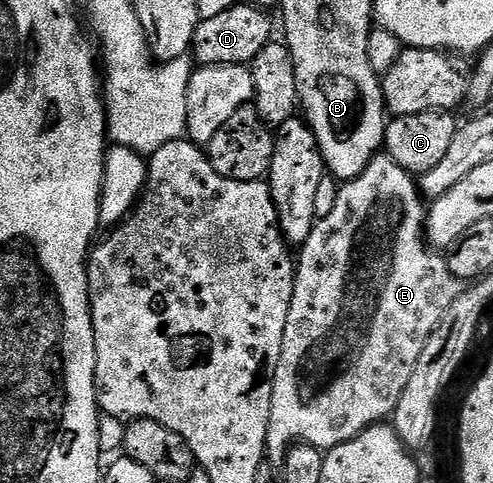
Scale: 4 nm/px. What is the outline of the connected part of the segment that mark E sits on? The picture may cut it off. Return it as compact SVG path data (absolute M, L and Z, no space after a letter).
M379 152L374 155L374 159L360 176L341 183L336 196L336 208L332 208L328 216L315 221L308 240L301 243L299 250L302 251L299 254L297 251L296 254L292 304L288 308L288 320L282 337L280 364L276 368L272 388L272 408L266 437L266 452L269 461L282 464L287 450L294 443L299 442L307 442L323 452L332 451L340 444L360 436L369 426L385 423L393 415L394 409L400 404L400 396L404 396L404 388L408 388L408 380L412 380L412 372L416 372L416 360L420 360L420 352L424 352L424 344L428 344L432 332L436 332L440 320L444 320L444 312L448 312L448 308L456 304L456 300L464 289L463 279L457 278L452 273L445 257L426 241L424 231L427 215L428 206L415 175L400 168L400 164L396 164L396 160L392 160L389 154Z

